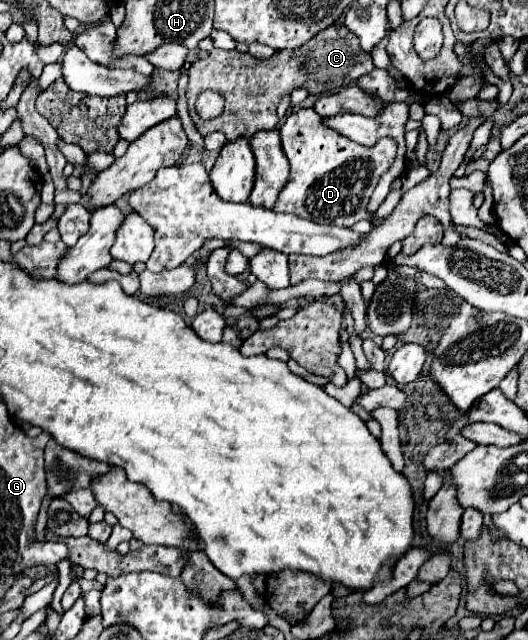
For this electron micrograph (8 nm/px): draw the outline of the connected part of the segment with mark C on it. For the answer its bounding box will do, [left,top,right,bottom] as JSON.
[186,23,374,141]

